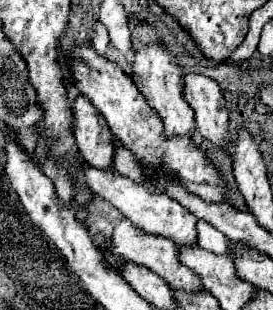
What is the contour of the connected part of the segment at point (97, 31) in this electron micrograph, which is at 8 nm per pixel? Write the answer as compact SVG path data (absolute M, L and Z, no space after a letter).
M96 22L94 24L94 38L92 38L92 46L96 48L96 52L98 54L106 54L106 48L108 48L108 32L106 32L106 28L100 24L100 22Z

